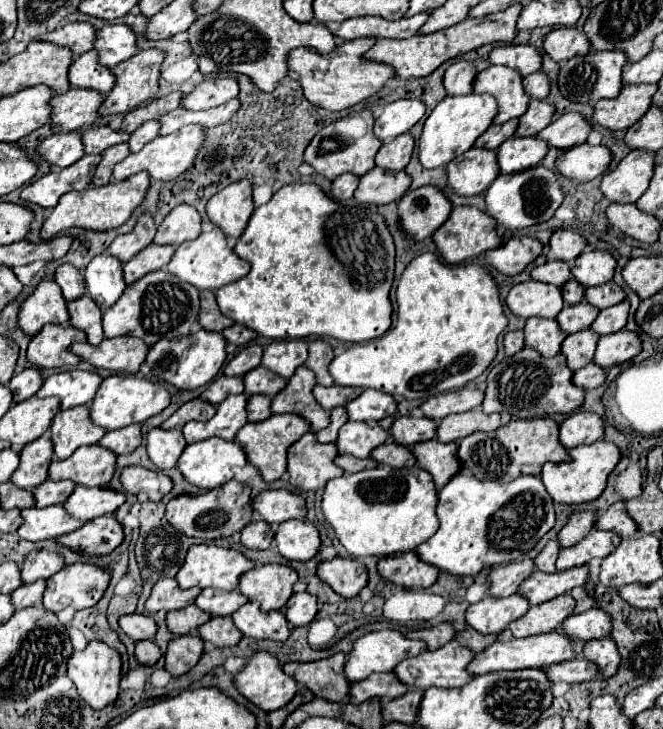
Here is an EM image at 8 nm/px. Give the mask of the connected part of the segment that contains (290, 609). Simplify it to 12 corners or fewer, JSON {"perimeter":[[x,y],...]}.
{"perimeter":[[295,593],[285,615],[293,627],[309,625],[317,615],[317,597]]}

